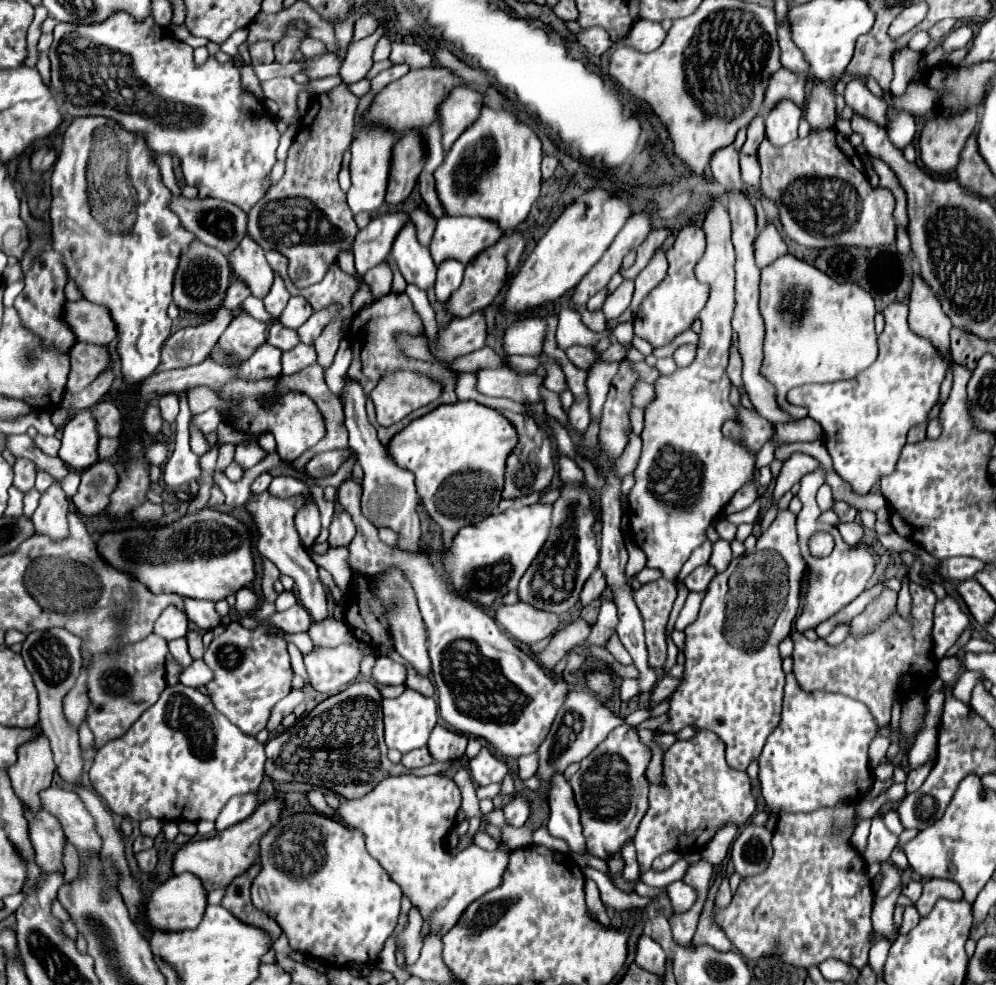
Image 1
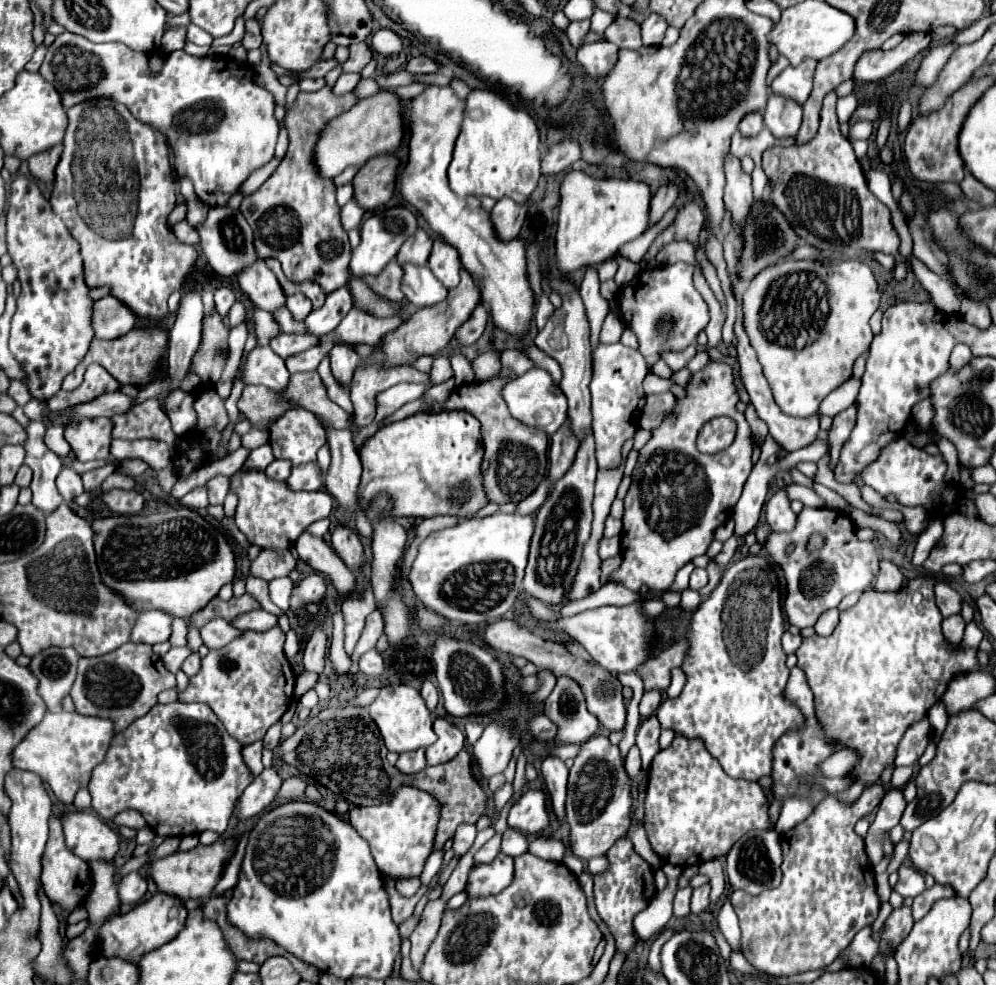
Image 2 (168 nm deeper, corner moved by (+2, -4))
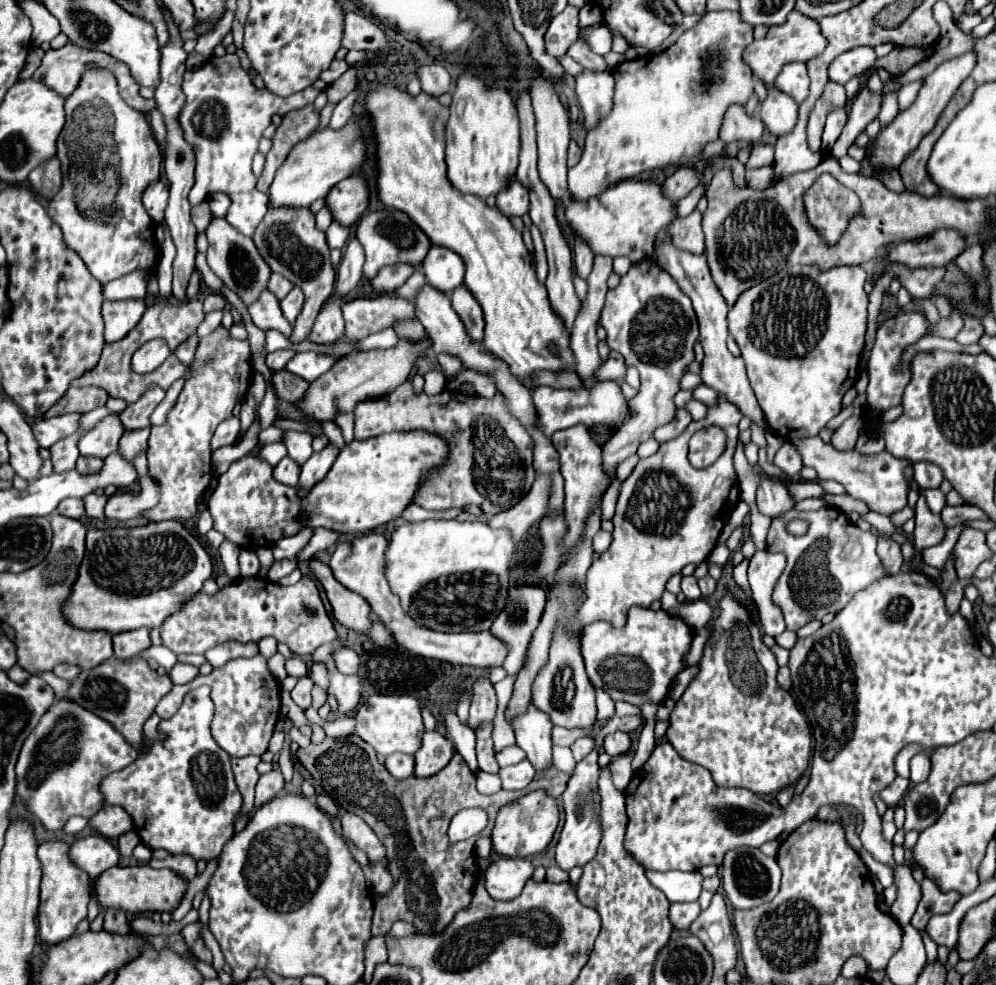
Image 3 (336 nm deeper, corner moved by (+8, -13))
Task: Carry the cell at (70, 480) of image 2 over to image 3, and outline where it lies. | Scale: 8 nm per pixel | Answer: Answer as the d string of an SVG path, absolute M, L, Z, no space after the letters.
M68 497L68 499L60 501L58 513L64 515L64 517L72 517L72 519L82 519L86 515L82 499L76 499L76 497Z

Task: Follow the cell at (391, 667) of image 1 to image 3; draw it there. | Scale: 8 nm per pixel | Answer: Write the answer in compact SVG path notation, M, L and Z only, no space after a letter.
M340 647L334 651L334 665L340 673L344 675L352 675L358 671L360 665L360 657L356 651L352 651L350 647Z

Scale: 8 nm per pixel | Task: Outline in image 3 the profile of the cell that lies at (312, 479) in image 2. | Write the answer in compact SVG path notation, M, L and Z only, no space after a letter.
M328 443L320 453L312 453L312 457L302 465L302 473L300 473L300 487L302 489L310 489L312 485L316 485L320 479L326 477L326 473L330 471L332 463L338 457L338 447Z

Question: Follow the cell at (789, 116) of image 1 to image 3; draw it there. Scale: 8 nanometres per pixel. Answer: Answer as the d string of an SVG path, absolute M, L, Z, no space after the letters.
M770 87L768 89L768 97L764 99L764 103L760 107L760 119L764 121L766 129L772 135L776 135L776 137L786 135L796 125L798 105L786 93Z

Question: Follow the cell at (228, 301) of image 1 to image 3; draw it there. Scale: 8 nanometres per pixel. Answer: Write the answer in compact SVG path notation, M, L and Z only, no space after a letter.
M210 293L210 295L206 295L206 299L204 299L204 311L206 313L210 313L210 311L216 311L216 309L224 309L226 307L226 301L224 301L224 297L220 295L220 293Z

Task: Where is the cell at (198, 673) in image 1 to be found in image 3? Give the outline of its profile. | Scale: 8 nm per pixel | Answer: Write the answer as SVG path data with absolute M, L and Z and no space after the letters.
M176 663L170 671L170 679L174 685L184 685L190 683L198 675L198 667L188 665L188 663Z

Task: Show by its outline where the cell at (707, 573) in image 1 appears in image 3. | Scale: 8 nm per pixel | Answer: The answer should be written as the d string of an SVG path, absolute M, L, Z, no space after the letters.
M684 577L684 579L682 579L682 593L686 595L688 601L700 599L700 587L698 587L696 577Z

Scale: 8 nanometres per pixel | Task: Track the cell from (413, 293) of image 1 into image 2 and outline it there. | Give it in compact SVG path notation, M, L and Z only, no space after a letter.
M452 354L452 356L448 356L448 360L450 360L452 370L454 370L456 386L474 382L474 370L472 370L472 364L470 364L470 360L468 360L464 354Z

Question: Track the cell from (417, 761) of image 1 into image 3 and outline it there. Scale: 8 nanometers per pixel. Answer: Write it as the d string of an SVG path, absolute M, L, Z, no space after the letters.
M388 755L384 765L396 779L406 779L414 775L414 757L412 755Z

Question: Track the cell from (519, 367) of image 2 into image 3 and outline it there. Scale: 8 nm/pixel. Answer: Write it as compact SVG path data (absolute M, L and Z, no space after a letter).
M462 371L460 375L456 375L454 381L450 381L446 387L448 389L460 389L460 385L464 383L470 383L478 395L484 395L484 397L492 397L496 393L496 387L490 379L486 379L484 375L478 375L478 373L472 373L472 371Z

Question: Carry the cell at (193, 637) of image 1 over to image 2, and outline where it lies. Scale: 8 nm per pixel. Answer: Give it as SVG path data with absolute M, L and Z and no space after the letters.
M174 620L174 630L172 630L172 636L170 636L170 644L172 646L186 646L188 640L186 640L186 624L182 620Z

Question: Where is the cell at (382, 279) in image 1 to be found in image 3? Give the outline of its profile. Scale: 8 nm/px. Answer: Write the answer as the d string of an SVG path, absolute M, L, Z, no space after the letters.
M418 267L412 277L398 289L398 295L404 297L404 299L412 299L416 297L416 293L420 293L420 289L426 285L426 277L424 277L424 271Z

